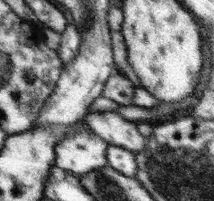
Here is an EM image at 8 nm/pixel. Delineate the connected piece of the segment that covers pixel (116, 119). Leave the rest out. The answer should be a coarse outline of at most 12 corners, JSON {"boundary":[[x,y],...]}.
{"boundary":[[116,111],[83,118],[108,144],[136,154],[148,148],[137,123]]}

